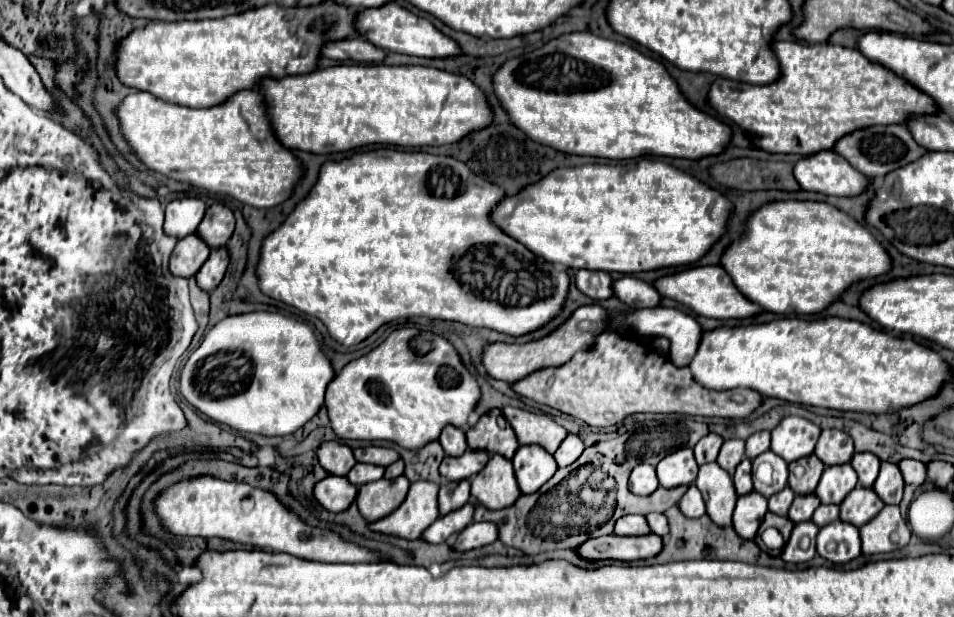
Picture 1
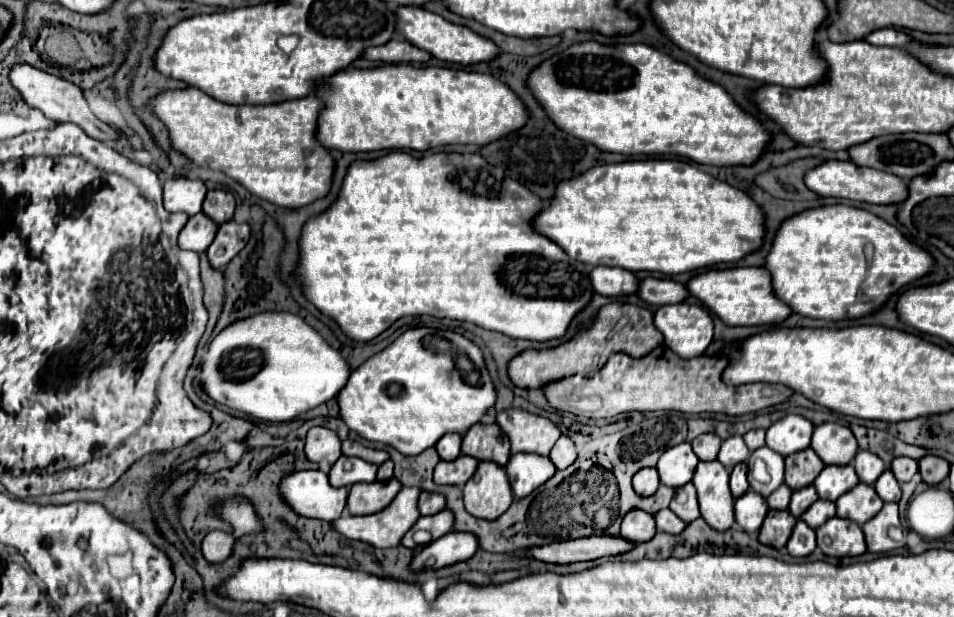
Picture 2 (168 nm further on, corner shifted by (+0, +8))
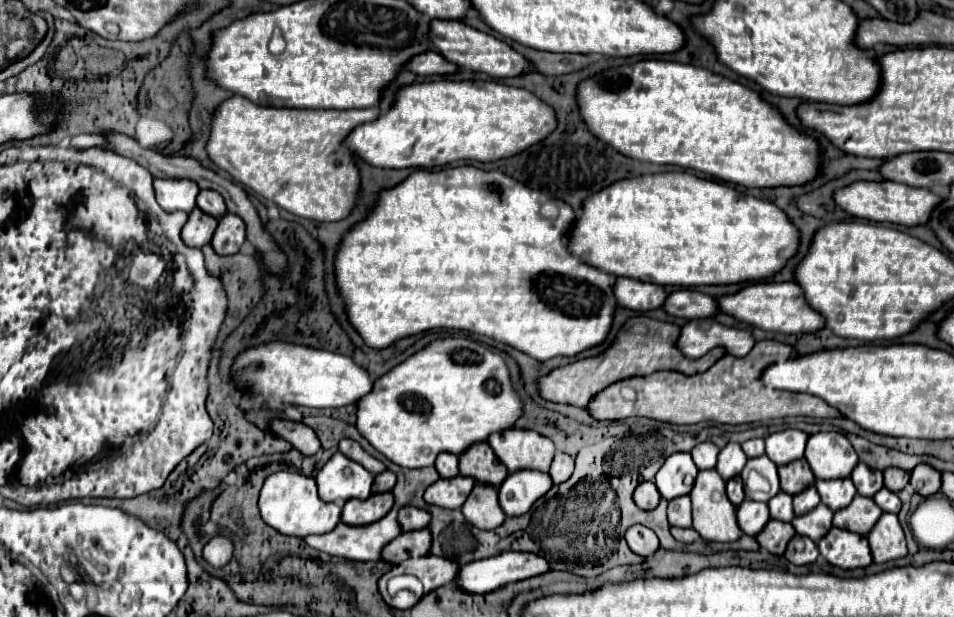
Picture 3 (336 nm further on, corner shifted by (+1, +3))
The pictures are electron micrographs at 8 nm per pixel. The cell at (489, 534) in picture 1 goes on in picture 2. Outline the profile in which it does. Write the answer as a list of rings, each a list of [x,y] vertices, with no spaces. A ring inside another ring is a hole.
[[[448,533],[430,545],[422,547],[412,563],[412,571],[422,571],[422,569],[442,569],[448,565],[456,565],[462,561],[468,561],[478,549],[478,541],[470,533]]]

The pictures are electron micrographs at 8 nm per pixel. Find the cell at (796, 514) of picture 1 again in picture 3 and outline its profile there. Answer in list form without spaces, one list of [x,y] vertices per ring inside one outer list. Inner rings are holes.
[[[815,486],[803,490],[801,494],[797,494],[797,496],[793,498],[795,516],[801,516],[801,514],[805,514],[805,512],[811,512],[817,504],[819,504],[819,494],[815,492]]]

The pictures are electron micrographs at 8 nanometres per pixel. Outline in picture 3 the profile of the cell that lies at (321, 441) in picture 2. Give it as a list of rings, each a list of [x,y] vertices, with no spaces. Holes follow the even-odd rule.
[[[273,420],[271,422],[271,430],[277,436],[283,436],[285,440],[289,440],[293,444],[293,448],[297,448],[305,456],[315,456],[319,450],[323,450],[317,434],[309,426],[305,426],[301,422]]]

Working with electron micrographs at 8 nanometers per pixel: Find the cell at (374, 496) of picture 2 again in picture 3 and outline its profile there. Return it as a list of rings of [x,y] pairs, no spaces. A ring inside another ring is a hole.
[[[391,492],[371,494],[367,500],[351,498],[343,506],[341,522],[349,524],[349,526],[365,526],[365,524],[381,520],[391,508],[393,508]]]

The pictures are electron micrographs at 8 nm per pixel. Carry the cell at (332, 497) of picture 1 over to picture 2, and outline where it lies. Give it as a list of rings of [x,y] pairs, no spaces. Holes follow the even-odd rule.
[[[294,471],[280,481],[280,497],[298,515],[320,521],[336,521],[346,509],[346,487],[332,487],[322,471]]]

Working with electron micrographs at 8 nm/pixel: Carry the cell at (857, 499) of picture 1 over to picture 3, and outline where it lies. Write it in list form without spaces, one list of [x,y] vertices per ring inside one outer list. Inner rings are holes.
[[[857,494],[847,508],[841,508],[835,512],[833,526],[847,528],[857,534],[867,534],[875,526],[881,514],[883,510],[873,502],[873,498]]]

